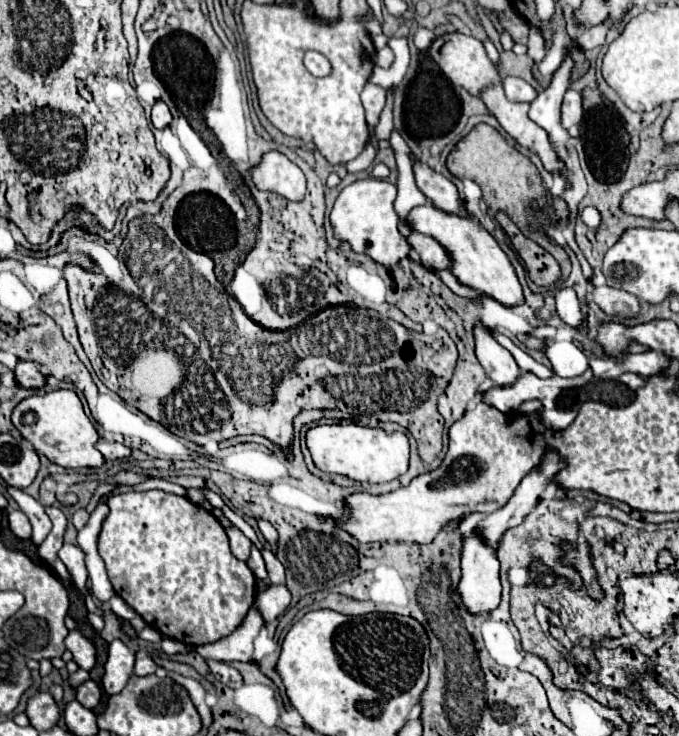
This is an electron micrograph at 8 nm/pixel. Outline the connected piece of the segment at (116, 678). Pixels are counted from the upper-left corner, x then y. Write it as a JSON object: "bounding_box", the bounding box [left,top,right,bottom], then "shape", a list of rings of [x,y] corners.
{"bounding_box":[102,640,134,694],"shape":[[[114,640],[108,648],[108,660],[104,666],[104,676],[102,676],[102,686],[106,694],[118,694],[128,678],[134,674],[134,652],[122,642]]]}

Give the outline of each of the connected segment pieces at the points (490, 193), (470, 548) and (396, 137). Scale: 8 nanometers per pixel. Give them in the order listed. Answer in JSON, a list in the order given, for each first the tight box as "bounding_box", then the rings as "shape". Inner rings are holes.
[{"bounding_box":[446,124,548,230],"shape":[[[488,124],[474,126],[448,154],[446,166],[450,174],[454,174],[456,178],[474,180],[484,192],[484,202],[488,204],[488,210],[492,210],[494,214],[500,210],[506,212],[510,220],[522,230],[526,224],[522,216],[522,208],[526,206],[526,202],[530,200],[540,202],[548,196],[548,190],[544,188],[536,166],[524,154],[520,154],[512,144],[508,144],[498,130],[494,130]]]},{"bounding_box":[456,532,500,614],"shape":[[[472,532],[468,538],[462,542],[462,578],[456,586],[456,592],[464,604],[464,608],[470,614],[482,614],[482,612],[492,612],[500,604],[500,578],[498,578],[498,560],[494,554],[494,548],[486,546],[476,532]]]},{"bounding_box":[390,128,426,236],"shape":[[[394,128],[392,130],[392,136],[390,136],[390,144],[396,152],[396,164],[398,164],[398,198],[396,198],[396,212],[400,214],[400,222],[402,222],[402,234],[408,236],[412,230],[408,228],[406,222],[406,216],[412,208],[416,206],[424,206],[426,196],[416,188],[414,184],[414,176],[412,176],[412,162],[408,158],[408,144],[404,142],[404,138],[400,136],[400,132]],[[408,228],[408,230],[406,230]]]}]

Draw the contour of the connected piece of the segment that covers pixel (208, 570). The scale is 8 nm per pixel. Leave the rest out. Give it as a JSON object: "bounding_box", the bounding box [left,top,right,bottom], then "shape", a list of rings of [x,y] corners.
{"bounding_box":[98,490,256,646],"shape":[[[162,490],[114,494],[108,498],[108,508],[110,512],[98,538],[98,554],[106,564],[114,592],[122,596],[148,626],[168,638],[194,646],[216,642],[240,626],[252,604],[256,578],[246,562],[234,558],[226,530],[212,512],[188,498],[166,494]]]}

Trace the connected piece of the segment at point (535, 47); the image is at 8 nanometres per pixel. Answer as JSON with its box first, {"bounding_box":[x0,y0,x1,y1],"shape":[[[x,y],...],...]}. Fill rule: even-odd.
{"bounding_box":[528,28,544,62],"shape":[[[530,28],[530,34],[528,34],[528,56],[534,62],[540,62],[544,58],[544,38],[542,38],[538,28]]]}

